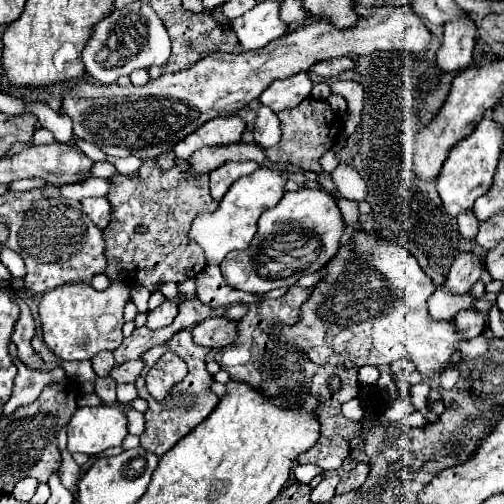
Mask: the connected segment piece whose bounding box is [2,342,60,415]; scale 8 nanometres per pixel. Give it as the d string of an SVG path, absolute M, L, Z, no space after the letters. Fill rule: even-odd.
M13 342L9 344L9 352L12 360L18 369L16 375L16 385L14 385L14 393L12 397L6 401L2 415L12 415L16 411L16 407L32 403L44 385L48 383L56 383L60 381L60 375L54 375L54 371L36 371L36 369L28 369L24 367L17 357L17 348Z

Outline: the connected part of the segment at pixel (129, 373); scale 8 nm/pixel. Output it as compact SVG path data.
M136 359L136 361L124 361L122 365L112 367L110 377L116 383L134 383L134 379L140 375L142 369L144 369L144 363L140 359Z

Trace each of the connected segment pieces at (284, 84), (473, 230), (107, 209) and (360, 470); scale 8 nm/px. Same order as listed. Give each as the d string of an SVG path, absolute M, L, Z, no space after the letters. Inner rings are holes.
M296 73L288 79L272 81L270 87L260 95L260 103L268 105L274 113L278 113L300 105L310 95L310 89L312 81L308 73Z
M468 211L468 213L464 213L464 215L458 217L458 227L460 227L460 233L466 239L474 241L474 237L478 233L478 219L472 215L472 211Z
M90 197L82 201L82 209L84 213L100 227L104 229L111 219L111 206L106 197Z
M358 463L350 473L346 473L346 475L340 479L340 483L338 483L338 487L336 487L336 493L348 493L348 491L358 489L358 487L366 481L368 471L370 471L368 465Z

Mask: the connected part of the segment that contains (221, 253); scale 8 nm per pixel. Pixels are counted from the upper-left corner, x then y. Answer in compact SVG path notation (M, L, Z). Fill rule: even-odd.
M262 167L250 175L240 177L226 191L226 195L218 203L216 211L212 211L212 213L204 211L192 221L190 231L188 231L188 243L196 243L204 251L208 265L220 265L222 259L230 251L248 249L252 237L258 231L260 215L280 201L282 193L284 193L284 181L286 181L284 171L268 169L268 167Z

